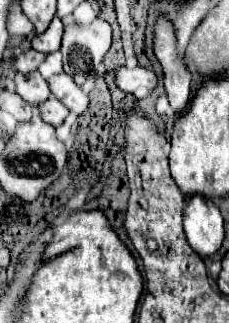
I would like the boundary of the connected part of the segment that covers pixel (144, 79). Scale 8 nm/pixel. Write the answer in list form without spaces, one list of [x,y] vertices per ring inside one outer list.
[[[119,66],[119,68],[115,68],[115,84],[123,92],[139,96],[139,94],[145,94],[155,88],[157,76],[151,70],[145,70],[141,66],[135,66],[135,68]]]

